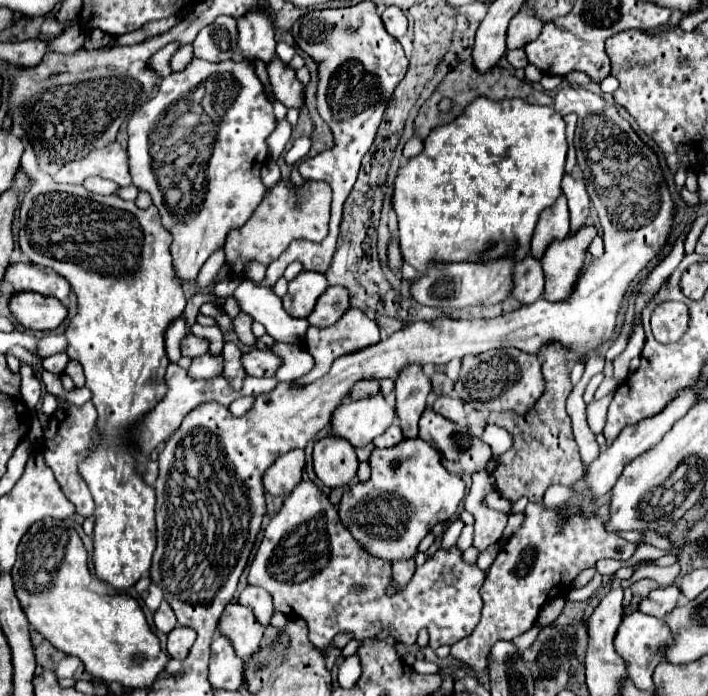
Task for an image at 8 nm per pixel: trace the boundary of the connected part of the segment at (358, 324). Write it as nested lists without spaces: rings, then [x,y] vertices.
[[[353,307],[335,325],[331,325],[331,327],[309,327],[309,331],[305,335],[305,347],[313,355],[315,367],[313,367],[313,371],[309,371],[309,375],[301,377],[297,383],[305,385],[305,383],[311,383],[311,381],[323,377],[329,371],[331,363],[337,357],[347,355],[347,353],[353,353],[353,351],[359,351],[359,349],[369,347],[369,345],[375,345],[375,343],[379,343],[379,327],[377,327],[377,321],[375,319],[369,319],[363,311],[353,309]]]

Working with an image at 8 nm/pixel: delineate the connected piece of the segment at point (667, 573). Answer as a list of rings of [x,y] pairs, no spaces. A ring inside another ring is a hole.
[[[679,563],[666,567],[642,566],[634,572],[631,578],[622,580],[621,586],[626,589],[640,579],[650,578],[656,581],[660,587],[666,587],[674,583],[680,569]]]

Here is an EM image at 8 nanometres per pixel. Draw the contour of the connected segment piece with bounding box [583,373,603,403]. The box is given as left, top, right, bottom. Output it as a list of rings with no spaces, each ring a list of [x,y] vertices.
[[[597,373],[597,375],[593,375],[593,377],[591,377],[589,385],[585,387],[585,395],[583,395],[585,403],[591,403],[591,401],[593,401],[593,395],[595,395],[595,391],[597,391],[597,387],[599,387],[599,383],[601,383],[601,381],[603,381],[603,373]]]

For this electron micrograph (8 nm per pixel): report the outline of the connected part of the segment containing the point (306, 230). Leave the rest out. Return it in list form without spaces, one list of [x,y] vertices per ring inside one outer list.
[[[307,181],[301,191],[291,191],[289,183],[277,183],[273,189],[267,191],[261,205],[255,209],[251,219],[235,229],[229,231],[225,241],[225,255],[227,267],[231,277],[239,277],[243,271],[243,263],[255,259],[259,263],[269,265],[275,261],[293,239],[309,239],[309,241],[323,241],[329,227],[329,205],[332,201],[331,187],[322,181]]]

